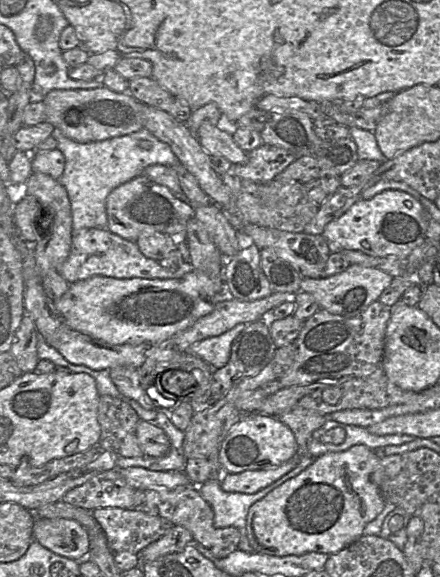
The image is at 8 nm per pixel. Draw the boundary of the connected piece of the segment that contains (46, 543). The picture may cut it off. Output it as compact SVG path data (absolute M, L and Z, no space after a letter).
M36 517L33 539L50 551L72 560L85 559L89 553L88 533L75 520Z

